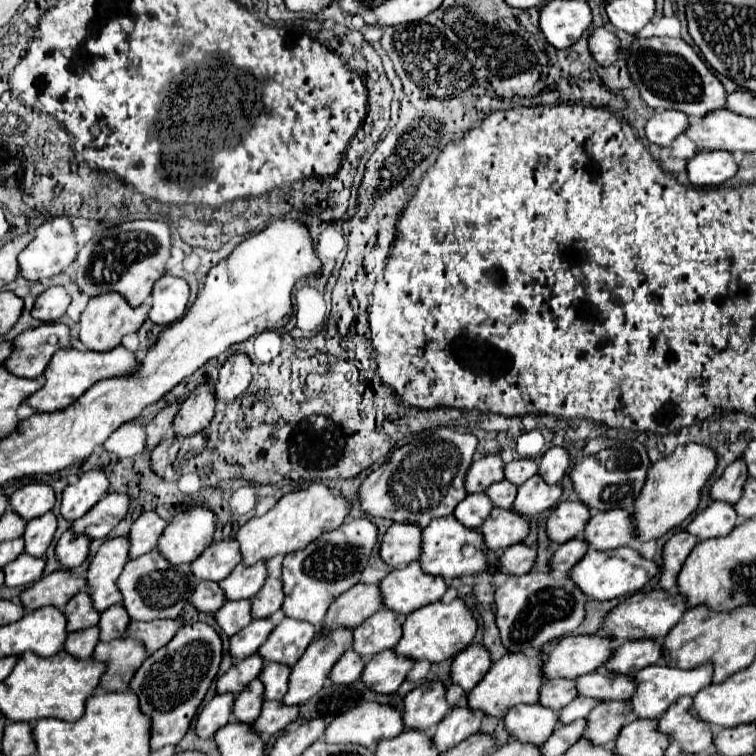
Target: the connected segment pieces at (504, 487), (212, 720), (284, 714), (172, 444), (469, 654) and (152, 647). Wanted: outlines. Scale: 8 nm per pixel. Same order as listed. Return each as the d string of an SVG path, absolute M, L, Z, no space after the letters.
M500 480L500 482L492 484L492 486L486 490L486 494L490 496L490 500L492 500L492 504L494 504L496 508L512 508L516 490L518 490L518 488L516 488L514 484L510 484L508 480Z
M216 694L200 712L196 718L196 732L200 738L210 738L216 734L218 728L230 722L234 706L234 694Z
M264 702L262 714L254 722L254 730L260 732L262 739L267 743L269 738L282 732L290 722L298 720L300 706L288 706L282 702Z
M174 434L166 436L166 438L152 450L152 470L154 470L158 476L164 476L164 474L166 474L166 468L174 462L178 450L180 450L180 440L178 440Z
M472 644L454 658L452 682L460 684L466 692L470 692L486 676L490 666L492 660L490 660L490 652L486 652L486 646Z
M180 618L176 620L152 620L152 622L132 622L126 630L126 636L138 638L146 644L146 650L152 654L158 648L166 646L174 634L184 626Z

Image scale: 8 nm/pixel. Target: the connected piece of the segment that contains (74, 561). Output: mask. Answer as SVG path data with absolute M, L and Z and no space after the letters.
M66 530L56 544L56 556L64 564L64 568L80 566L90 552L90 538L88 536L74 536L72 530Z

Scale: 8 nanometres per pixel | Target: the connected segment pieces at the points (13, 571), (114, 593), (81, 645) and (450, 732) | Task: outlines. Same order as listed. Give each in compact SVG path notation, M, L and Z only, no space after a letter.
M22 554L18 556L18 560L10 562L4 568L6 574L6 586L30 586L34 584L38 578L42 578L46 560L44 558L36 558L30 554Z
M110 538L106 540L94 560L90 562L90 568L86 572L86 580L90 586L90 596L94 602L94 608L98 612L104 612L106 608L122 602L122 592L118 592L118 576L122 574L122 568L128 562L130 552L130 540L124 538Z
M92 626L92 628L86 628L86 630L70 632L68 640L64 644L64 650L70 652L72 656L76 656L76 658L90 658L98 642L100 642L98 640L98 626Z
M452 708L448 716L438 724L434 732L434 744L440 752L446 752L454 746L458 746L462 740L466 740L470 734L476 734L480 730L480 722L486 714L484 712L472 712L472 708Z

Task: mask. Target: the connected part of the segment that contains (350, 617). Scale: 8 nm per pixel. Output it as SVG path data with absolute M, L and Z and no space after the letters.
M358 582L346 594L338 596L334 604L328 608L324 618L324 628L340 628L348 626L354 628L370 618L382 604L380 584L362 584Z

